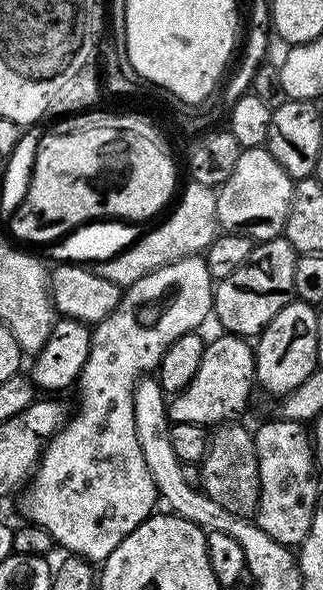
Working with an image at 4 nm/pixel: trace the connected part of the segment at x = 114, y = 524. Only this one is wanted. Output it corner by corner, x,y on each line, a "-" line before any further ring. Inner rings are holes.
204,256
184,257
124,286
115,311
92,326
91,351
75,386
77,410
74,413
72,410
60,431
45,446
31,480
20,494
21,513
25,516
22,518
43,527
60,548
62,545
66,549
66,554
84,557
90,563
104,563
135,527
154,516
153,504
158,504
159,494
136,435
133,391
142,377
156,370
167,347
171,347
179,335
200,330
208,317
210,320
214,288
215,282
211,271
207,271

